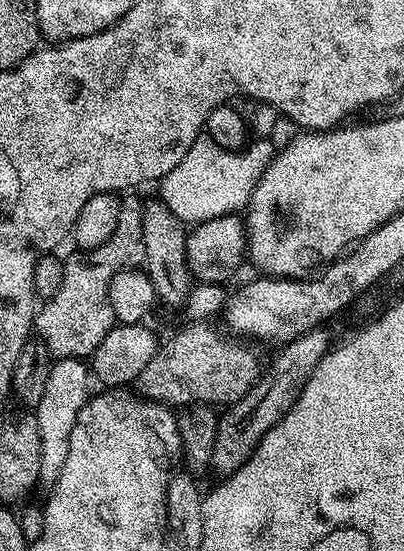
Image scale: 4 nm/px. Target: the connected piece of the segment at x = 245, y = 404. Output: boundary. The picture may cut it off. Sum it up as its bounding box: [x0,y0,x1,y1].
[211,327,328,475]

